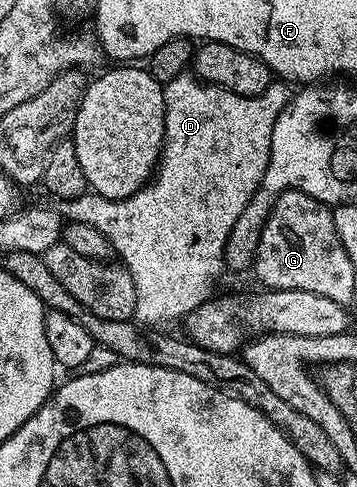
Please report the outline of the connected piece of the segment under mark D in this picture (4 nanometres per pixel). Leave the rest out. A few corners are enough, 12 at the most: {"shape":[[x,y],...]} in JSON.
{"shape":[[190,72],[163,85],[153,179],[88,191],[97,227],[163,327],[216,292],[292,90]]}

